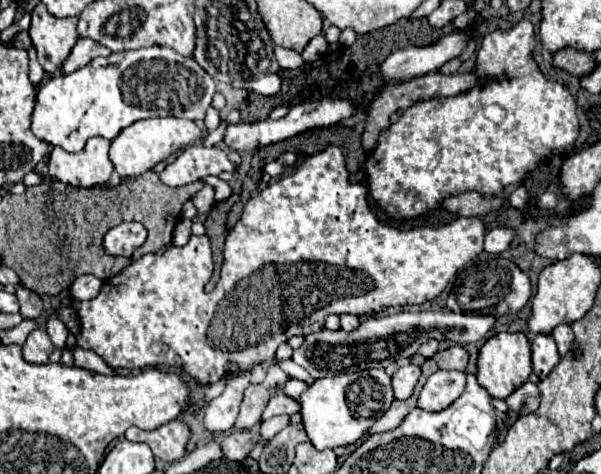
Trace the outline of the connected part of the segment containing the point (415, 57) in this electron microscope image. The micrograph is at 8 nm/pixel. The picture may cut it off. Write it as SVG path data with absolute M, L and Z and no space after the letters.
M453 32L443 36L439 42L431 46L423 46L423 48L411 46L405 50L397 50L383 62L381 76L389 82L389 80L423 76L427 72L437 72L439 66L461 54L467 40L469 40L467 34Z

